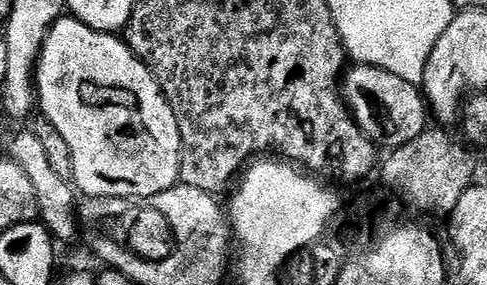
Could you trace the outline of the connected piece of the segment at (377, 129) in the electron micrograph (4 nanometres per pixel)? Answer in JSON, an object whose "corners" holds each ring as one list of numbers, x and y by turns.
{"corners":[[370,64,350,67,343,76,343,99,353,113,353,121,363,130,366,141,382,149,403,146,411,142,411,138,419,138,419,134,426,130,427,101,422,89,407,82,407,78,399,78,399,74,391,74]]}

